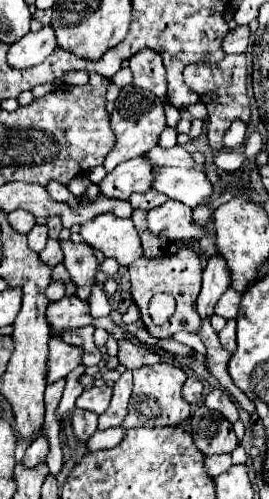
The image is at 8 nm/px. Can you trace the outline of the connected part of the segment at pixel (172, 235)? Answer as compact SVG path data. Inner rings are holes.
M177 200L151 208L147 212L147 228L153 236L167 240L199 240L203 236L203 228L191 222L191 208Z

